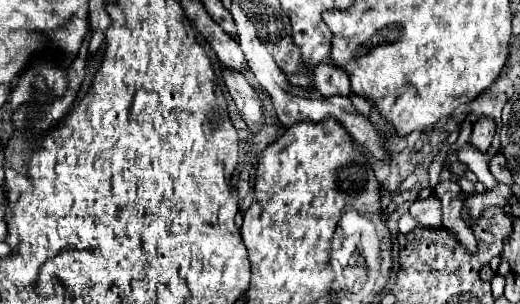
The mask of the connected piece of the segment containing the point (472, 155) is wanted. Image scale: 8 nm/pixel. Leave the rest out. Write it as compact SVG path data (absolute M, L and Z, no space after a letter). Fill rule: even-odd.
M470 144L462 146L462 150L458 152L458 160L462 164L468 166L470 172L476 174L476 178L486 186L486 188L494 188L498 182L492 178L490 170L488 170L488 162L490 162L490 154L482 154L480 150L472 148Z

